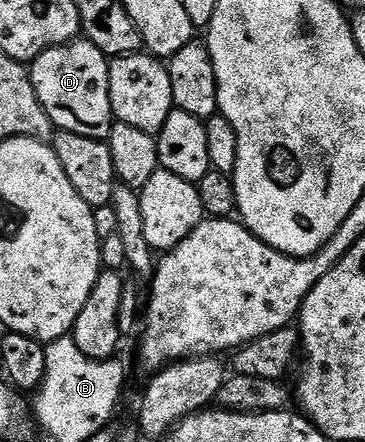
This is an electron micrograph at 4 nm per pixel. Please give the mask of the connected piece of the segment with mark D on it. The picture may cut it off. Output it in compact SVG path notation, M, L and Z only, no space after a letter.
M74 40L65 46L45 50L31 63L35 96L58 131L94 139L108 139L115 123L111 106L110 59L88 40Z

